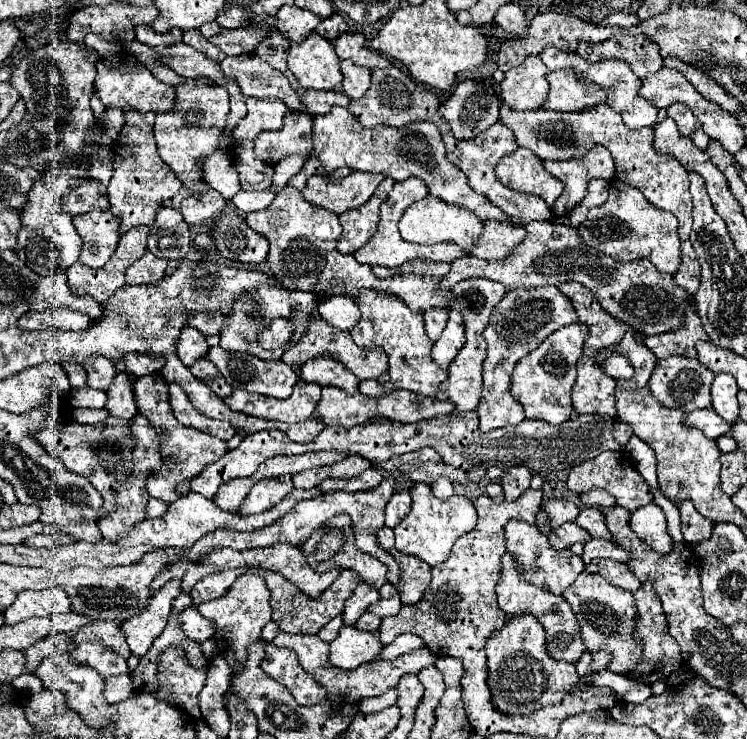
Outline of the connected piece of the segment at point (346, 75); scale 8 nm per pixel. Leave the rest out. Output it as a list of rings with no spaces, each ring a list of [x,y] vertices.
[[[343,60],[341,72],[343,72],[343,92],[349,98],[361,98],[371,84],[371,70],[365,66],[357,66],[349,60]]]

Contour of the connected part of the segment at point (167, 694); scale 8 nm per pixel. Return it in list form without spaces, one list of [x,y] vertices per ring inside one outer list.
[[[167,648],[159,656],[157,666],[157,700],[175,702],[179,708],[189,712],[193,718],[201,718],[199,692],[205,686],[207,672],[195,670],[187,664],[183,648]]]

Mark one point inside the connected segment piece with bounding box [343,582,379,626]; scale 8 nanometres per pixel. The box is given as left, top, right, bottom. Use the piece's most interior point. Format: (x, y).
(363, 596)

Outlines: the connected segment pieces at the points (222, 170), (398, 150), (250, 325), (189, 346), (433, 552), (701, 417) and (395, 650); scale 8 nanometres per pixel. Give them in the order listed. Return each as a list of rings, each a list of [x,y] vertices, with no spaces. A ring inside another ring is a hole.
[[[217,150],[213,156],[209,156],[209,160],[203,164],[203,172],[209,186],[227,200],[231,200],[241,190],[235,164],[223,150]]]
[[[333,106],[329,114],[313,118],[311,138],[313,138],[311,154],[321,160],[327,172],[333,172],[341,166],[349,166],[353,170],[363,170],[363,172],[381,172],[397,182],[403,182],[411,176],[419,176],[427,184],[429,194],[449,204],[465,206],[471,212],[475,212],[481,220],[511,222],[511,218],[505,216],[497,206],[493,206],[483,194],[471,190],[471,186],[467,184],[467,176],[447,160],[445,144],[433,122],[415,122],[403,128],[377,126],[373,130],[371,128],[367,130],[349,114],[347,108]]]
[[[279,286],[273,288],[259,288],[257,292],[253,292],[253,296],[247,296],[245,300],[237,300],[237,304],[233,306],[233,312],[229,316],[225,316],[225,328],[219,334],[221,336],[221,348],[231,350],[231,352],[245,352],[251,356],[257,356],[261,360],[279,360],[284,352],[291,344],[298,342],[307,331],[307,321],[313,312],[317,312],[317,298],[311,292],[299,292],[299,290],[283,290]],[[277,316],[285,316],[287,320],[295,322],[295,332],[291,338],[291,342],[285,344],[277,350],[263,350],[257,344],[257,332],[269,324],[269,320],[275,320]]]
[[[185,326],[181,330],[181,336],[177,340],[177,352],[179,352],[179,360],[185,366],[193,366],[199,358],[207,356],[207,342],[205,336],[201,332],[197,332],[197,328],[193,326]]]
[[[417,482],[411,488],[411,498],[411,512],[401,520],[401,524],[397,524],[397,528],[393,528],[395,546],[403,554],[417,556],[429,566],[437,566],[449,556],[457,538],[475,528],[477,512],[473,508],[473,502],[465,496],[451,496],[449,500],[439,500],[437,496],[433,496],[431,486],[425,482]]]
[[[709,408],[709,410],[693,410],[693,412],[685,414],[683,422],[685,422],[685,426],[697,428],[707,438],[713,438],[713,440],[719,438],[721,434],[729,434],[731,432],[731,426],[725,424],[725,420],[721,420],[717,416],[717,412],[713,412],[713,408]]]
[[[401,634],[401,636],[397,636],[397,640],[393,642],[393,644],[389,644],[389,646],[385,646],[385,650],[381,652],[381,660],[393,660],[393,658],[397,658],[397,656],[401,656],[401,654],[409,654],[409,652],[413,652],[413,650],[417,650],[417,648],[425,648],[425,644],[423,644],[423,640],[419,638],[419,636],[411,636],[411,634]]]

